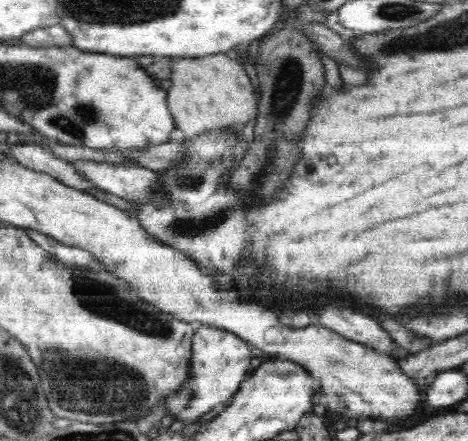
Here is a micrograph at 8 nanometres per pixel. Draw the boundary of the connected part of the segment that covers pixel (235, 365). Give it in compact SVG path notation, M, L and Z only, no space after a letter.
M195 325L191 342L189 378L177 388L177 394L173 394L173 398L165 402L169 410L167 416L175 416L175 420L187 420L185 424L209 412L213 404L231 400L231 396L235 396L238 391L237 386L242 383L243 376L251 367L251 346L231 331L210 325Z

